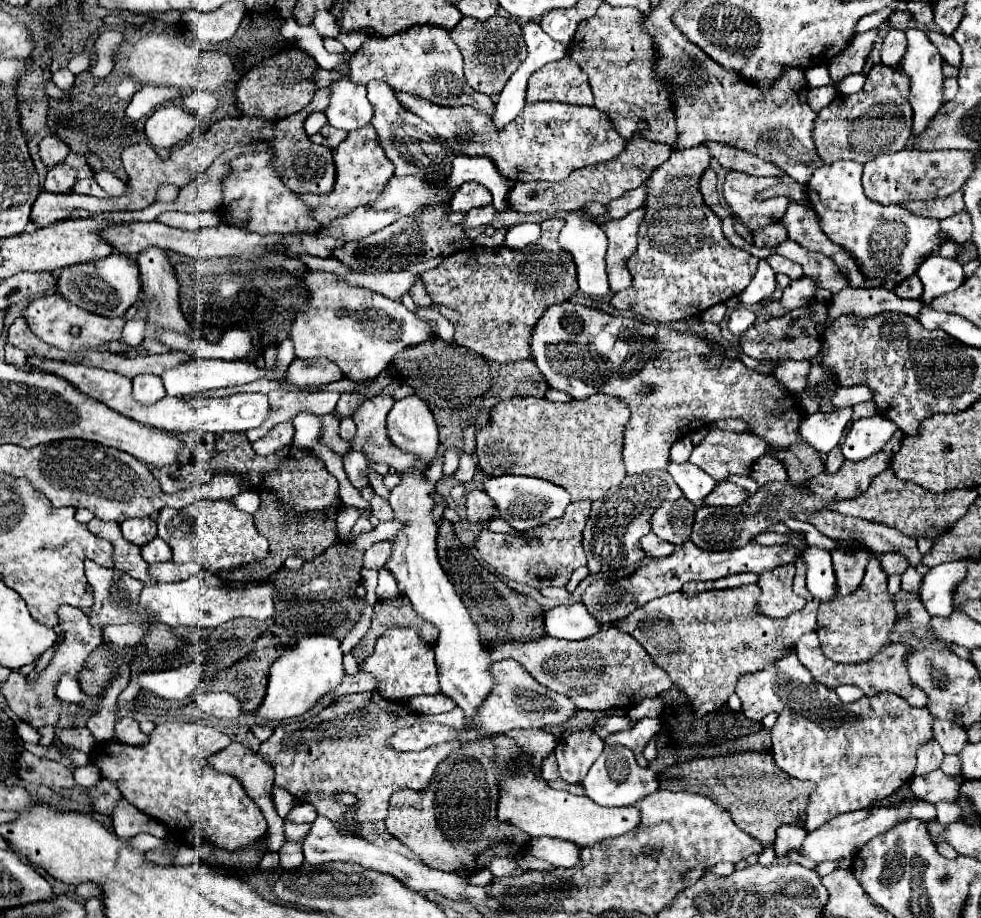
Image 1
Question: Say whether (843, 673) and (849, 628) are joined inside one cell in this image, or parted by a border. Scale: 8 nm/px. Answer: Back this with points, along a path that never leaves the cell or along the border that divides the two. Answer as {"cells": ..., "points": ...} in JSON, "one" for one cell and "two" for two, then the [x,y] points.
{"cells":"two","points":[[816,631],[825,656],[843,664],[866,662],[883,646],[890,643]]}

